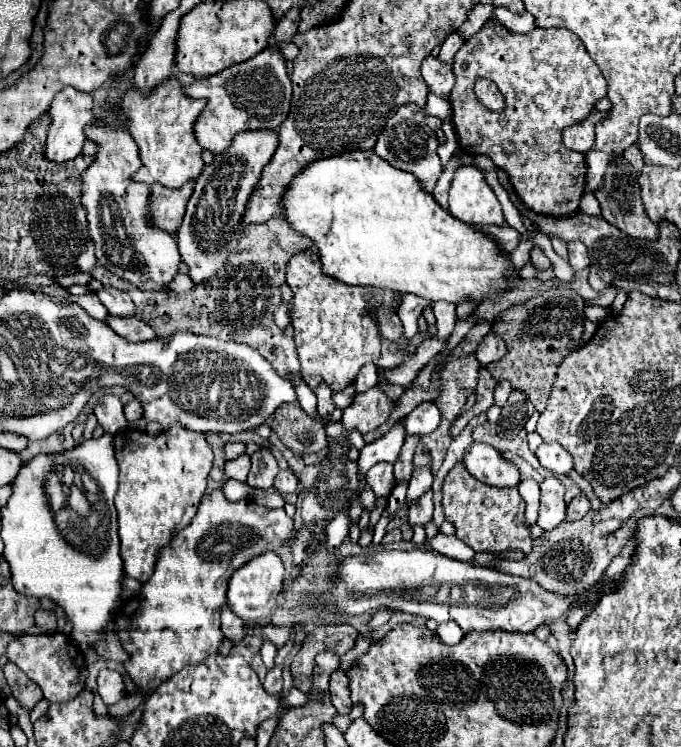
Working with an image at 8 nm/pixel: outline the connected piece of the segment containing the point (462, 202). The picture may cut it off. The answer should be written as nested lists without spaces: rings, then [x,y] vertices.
[[[463,166],[457,170],[449,190],[449,212],[475,226],[505,222],[495,192],[475,166]]]

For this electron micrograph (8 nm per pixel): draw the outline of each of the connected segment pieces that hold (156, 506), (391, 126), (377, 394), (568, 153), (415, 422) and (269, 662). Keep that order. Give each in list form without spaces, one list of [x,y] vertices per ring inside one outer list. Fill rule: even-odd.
[[[127,428],[115,436],[115,458],[119,464],[119,490],[115,496],[115,508],[119,512],[119,538],[121,538],[121,558],[125,574],[145,582],[153,574],[157,554],[191,524],[197,514],[197,506],[205,494],[207,476],[213,464],[213,452],[203,434],[179,428],[165,430],[161,436],[149,436],[135,428]]]
[[[405,104],[387,122],[373,152],[379,154],[383,160],[387,160],[391,166],[415,174],[419,178],[421,186],[427,192],[433,192],[437,178],[441,174],[441,158],[437,156],[437,146],[439,146],[439,140],[437,140],[435,132],[425,124],[423,110],[417,104]]]
[[[375,384],[363,394],[357,394],[353,404],[343,410],[343,428],[349,432],[357,428],[359,432],[371,432],[387,422],[389,414],[397,406],[397,400],[391,400],[383,390],[383,384]]]
[[[487,20],[487,22],[483,24],[483,28],[481,28],[475,36],[471,36],[469,40],[463,42],[463,46],[459,48],[459,52],[457,52],[455,58],[453,58],[453,70],[455,70],[457,82],[455,82],[455,88],[451,90],[449,104],[451,104],[451,108],[453,108],[453,126],[455,126],[455,132],[457,132],[461,150],[463,150],[465,154],[485,154],[485,156],[489,156],[489,158],[495,162],[497,168],[505,170],[505,172],[509,174],[509,178],[511,178],[511,184],[513,184],[513,188],[515,188],[519,200],[521,200],[529,210],[533,210],[533,212],[537,212],[537,214],[545,214],[545,216],[569,216],[569,214],[575,214],[577,208],[579,208],[579,198],[581,198],[583,192],[585,192],[585,174],[587,174],[585,154],[569,150],[569,148],[563,144],[561,132],[563,132],[565,126],[571,126],[571,124],[575,124],[575,122],[583,120],[583,118],[591,112],[593,104],[595,104],[599,98],[603,98],[605,92],[607,92],[605,78],[601,76],[597,64],[593,64],[591,56],[587,56],[587,50],[585,50],[585,46],[583,46],[583,42],[579,40],[579,36],[573,34],[573,32],[569,32],[569,30],[565,30],[565,28],[535,28],[531,34],[517,34],[517,32],[511,32],[509,28],[505,28],[505,26],[499,24],[499,22]],[[477,78],[489,78],[489,80],[493,80],[493,82],[499,86],[499,90],[501,90],[503,96],[505,96],[505,110],[503,110],[503,112],[493,112],[493,110],[485,108],[485,106],[477,100],[477,96],[473,94],[473,84],[475,84]]]
[[[421,402],[401,422],[405,426],[405,436],[425,436],[439,426],[441,414],[433,402]]]
[[[264,640],[260,649],[260,654],[268,670],[273,667],[276,653],[277,649],[275,648],[275,646],[269,640]]]

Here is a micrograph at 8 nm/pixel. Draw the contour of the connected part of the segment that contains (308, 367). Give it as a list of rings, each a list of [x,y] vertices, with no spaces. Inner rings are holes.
[[[307,250],[297,252],[289,260],[287,284],[295,294],[291,302],[291,324],[295,328],[295,344],[305,384],[315,388],[319,382],[327,382],[335,392],[345,390],[355,382],[359,368],[381,358],[381,332],[375,320],[377,306],[387,306],[395,312],[403,296],[381,288],[361,288],[335,280],[323,272],[319,254]]]

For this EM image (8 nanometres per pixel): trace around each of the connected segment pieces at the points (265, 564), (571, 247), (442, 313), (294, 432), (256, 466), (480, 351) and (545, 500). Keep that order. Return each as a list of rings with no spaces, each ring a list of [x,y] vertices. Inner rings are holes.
[[[267,552],[265,556],[257,556],[257,560],[251,560],[241,570],[237,570],[229,580],[227,590],[227,606],[233,614],[237,614],[245,622],[257,622],[257,620],[269,620],[273,608],[277,606],[277,596],[283,588],[283,562],[277,554]]]
[[[567,242],[567,254],[569,254],[569,264],[573,266],[573,270],[583,270],[589,266],[589,256],[587,256],[587,248],[581,242]]]
[[[439,300],[433,303],[432,310],[436,318],[436,337],[439,340],[445,340],[454,330],[456,322],[456,306],[453,303]]]
[[[281,404],[273,412],[269,426],[275,428],[279,440],[295,454],[319,452],[327,446],[327,434],[321,420],[307,416],[299,404]],[[303,438],[309,442],[303,442]]]
[[[263,446],[261,450],[257,450],[251,456],[251,472],[247,478],[247,484],[251,488],[271,488],[273,486],[273,478],[279,472],[279,464],[275,460],[275,456],[271,454],[271,450],[267,446]]]
[[[489,332],[477,346],[477,360],[481,366],[501,360],[503,354],[505,354],[505,344],[501,344],[501,340],[497,340],[497,336],[493,336],[493,332]]]
[[[545,478],[541,482],[541,506],[537,524],[543,530],[553,530],[559,522],[565,520],[565,502],[563,502],[565,488],[557,478]]]

